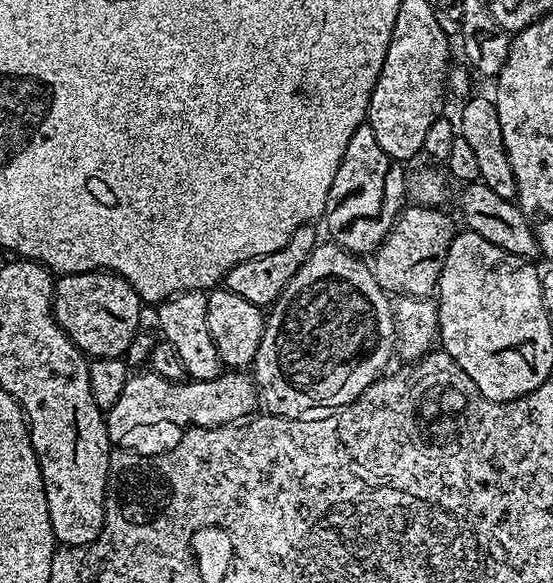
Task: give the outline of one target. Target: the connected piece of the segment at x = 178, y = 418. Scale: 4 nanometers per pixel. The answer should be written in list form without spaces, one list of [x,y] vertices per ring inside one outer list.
[[[224,371],[212,381],[170,381],[160,373],[136,373],[139,373],[136,377],[135,374],[128,376],[125,391],[121,391],[117,403],[106,410],[105,420],[112,446],[146,457],[171,448],[171,425],[176,425],[179,431],[188,427],[208,429],[218,425],[234,425],[252,416],[260,404],[255,378],[247,371]]]

